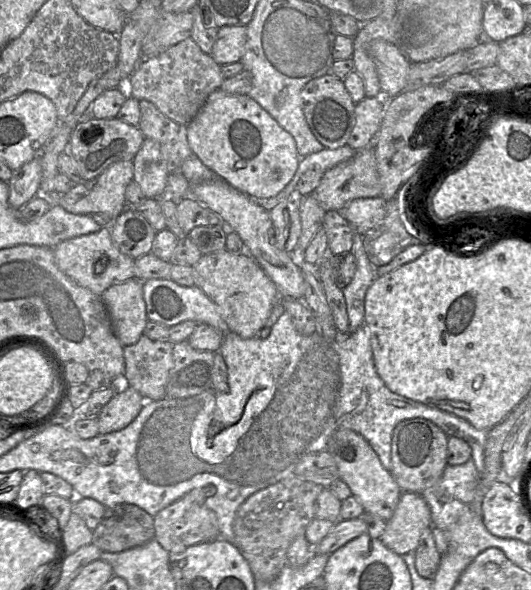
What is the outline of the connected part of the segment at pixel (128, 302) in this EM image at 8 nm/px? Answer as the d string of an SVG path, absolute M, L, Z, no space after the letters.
M137 279L112 285L101 295L114 334L125 347L138 342L148 321L143 282Z

